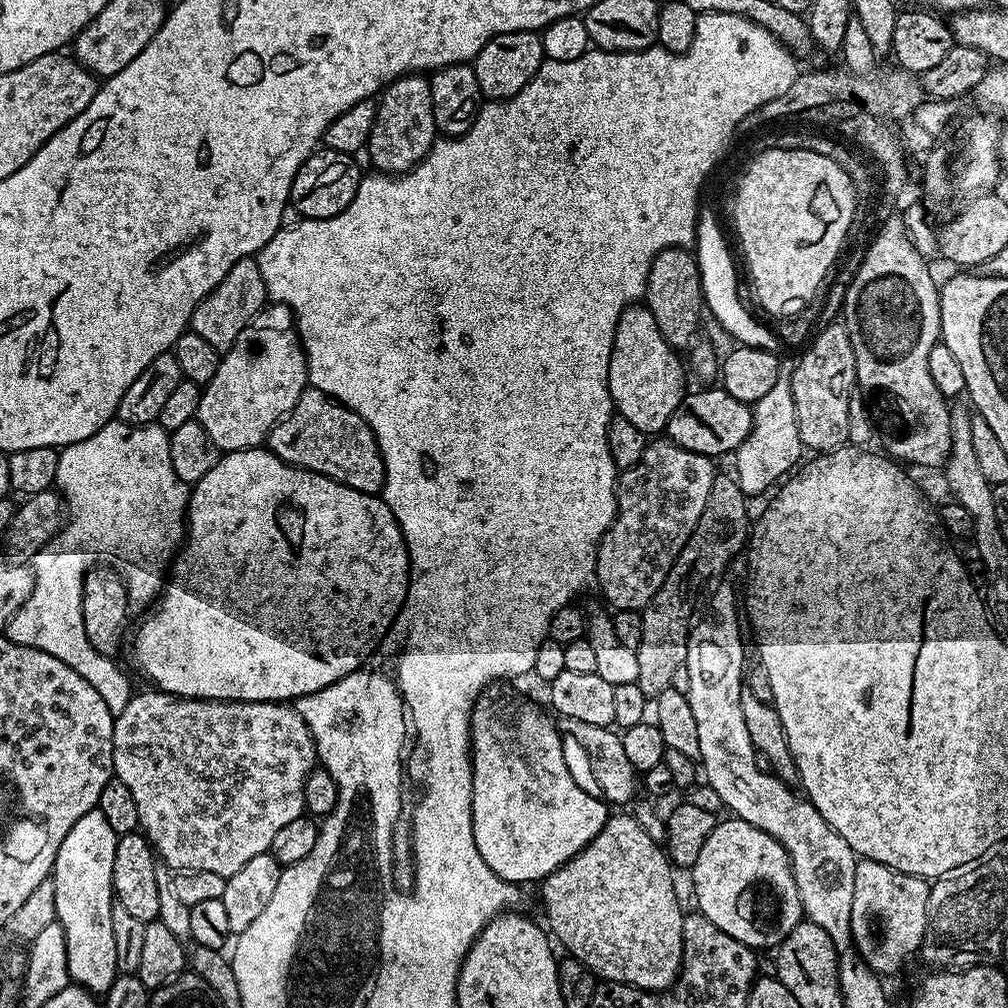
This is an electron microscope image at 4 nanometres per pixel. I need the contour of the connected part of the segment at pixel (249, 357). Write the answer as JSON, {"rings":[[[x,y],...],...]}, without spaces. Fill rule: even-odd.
{"rings":[[[273,303],[271,306],[265,307],[260,315],[255,316],[255,318],[244,327],[242,334],[238,334],[236,341],[221,355],[218,374],[214,374],[214,378],[210,378],[210,382],[203,385],[200,394],[200,405],[196,411],[196,419],[200,421],[200,424],[206,430],[210,442],[214,442],[214,446],[219,448],[221,453],[237,452],[243,448],[259,448],[267,441],[268,434],[271,432],[273,426],[288,415],[289,410],[294,406],[294,402],[298,402],[298,398],[304,393],[304,389],[307,387],[309,387],[308,364],[304,360],[304,347],[301,346],[300,338],[296,334],[296,321],[292,318],[292,311],[284,304]]]}

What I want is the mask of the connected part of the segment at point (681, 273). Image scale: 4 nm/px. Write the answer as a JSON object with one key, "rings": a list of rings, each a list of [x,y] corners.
{"rings":[[[667,248],[658,253],[646,278],[643,303],[650,314],[654,314],[654,322],[658,322],[658,330],[662,330],[662,338],[666,338],[670,347],[677,350],[692,347],[700,328],[700,312],[705,311],[705,305],[698,262],[689,249]]]}

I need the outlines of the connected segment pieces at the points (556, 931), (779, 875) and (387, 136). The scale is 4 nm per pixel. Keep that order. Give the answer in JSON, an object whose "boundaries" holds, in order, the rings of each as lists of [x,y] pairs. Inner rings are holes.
{"boundaries":[[[[609,815],[602,830],[598,830],[598,834],[590,843],[577,856],[567,860],[558,870],[554,870],[539,885],[540,896],[544,899],[544,916],[548,919],[549,924],[547,927],[554,937],[555,943],[557,945],[560,943],[565,948],[563,951],[567,955],[578,958],[578,962],[585,964],[601,981],[628,984],[632,988],[644,988],[647,992],[662,992],[671,989],[672,985],[676,983],[677,976],[680,975],[680,963],[684,953],[684,918],[686,915],[685,909],[680,909],[680,900],[676,897],[676,884],[672,881],[672,872],[674,873],[674,865],[668,859],[667,851],[638,824],[633,815]]],[[[735,818],[721,819],[710,830],[710,838],[706,838],[702,851],[698,854],[698,862],[690,870],[692,888],[696,891],[696,904],[699,915],[705,916],[718,930],[738,938],[740,942],[753,950],[760,948],[775,949],[788,937],[790,930],[805,919],[802,898],[798,898],[798,886],[794,882],[794,874],[790,866],[790,858],[786,850],[770,834],[758,830],[758,826],[750,826],[750,822]]],[[[413,74],[386,85],[383,92],[379,93],[374,126],[366,145],[366,152],[372,155],[372,164],[376,167],[373,169],[380,174],[409,172],[414,165],[422,163],[437,139],[429,77]]]]}

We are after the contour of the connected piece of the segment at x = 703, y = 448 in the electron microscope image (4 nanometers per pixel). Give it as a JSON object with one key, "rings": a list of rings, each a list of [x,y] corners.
{"rings":[[[704,386],[701,392],[689,391],[678,402],[678,410],[670,414],[666,429],[667,439],[672,443],[709,458],[735,453],[746,442],[752,429],[752,408],[730,398],[723,386]]]}

